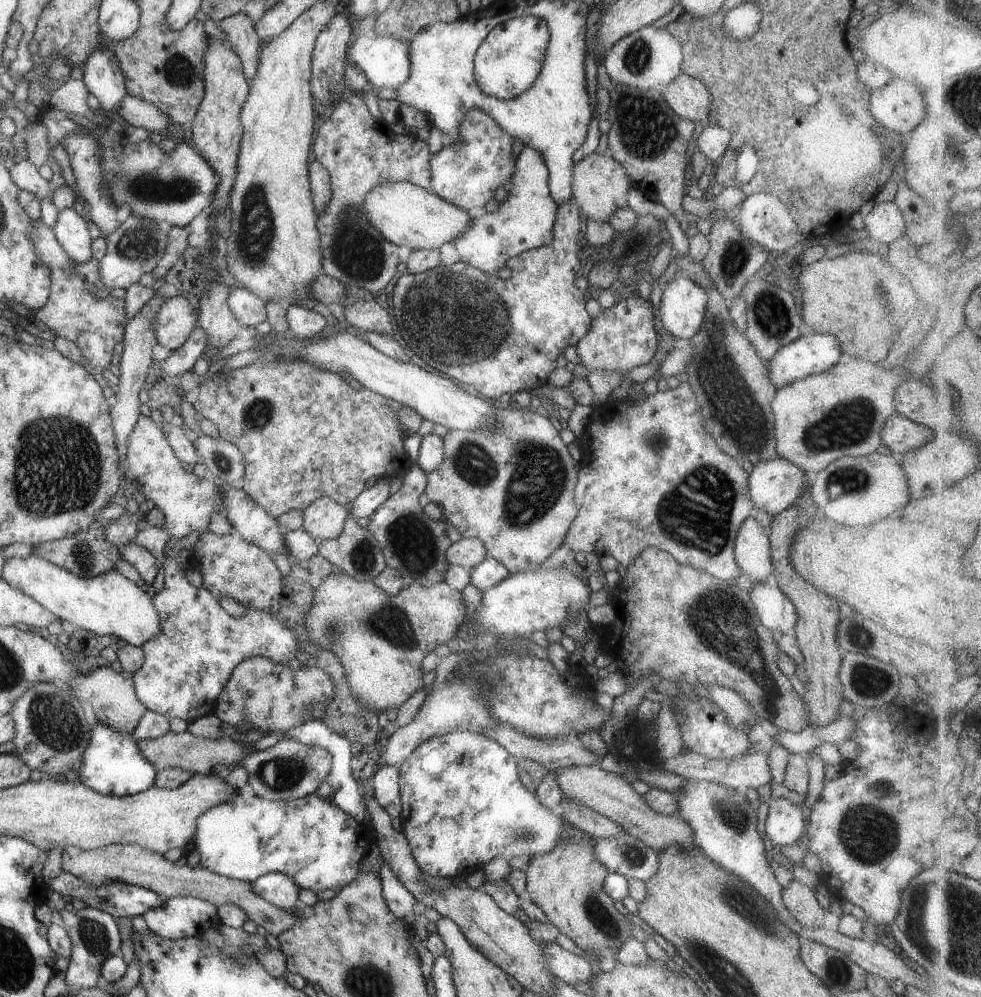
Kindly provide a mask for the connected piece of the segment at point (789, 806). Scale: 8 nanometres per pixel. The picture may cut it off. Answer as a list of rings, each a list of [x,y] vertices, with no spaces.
[[[772,799],[769,803],[769,811],[765,822],[767,837],[774,845],[778,844],[780,847],[790,846],[794,844],[798,838],[805,838],[806,822],[804,822],[804,816],[802,814],[802,809],[794,805],[789,799]]]

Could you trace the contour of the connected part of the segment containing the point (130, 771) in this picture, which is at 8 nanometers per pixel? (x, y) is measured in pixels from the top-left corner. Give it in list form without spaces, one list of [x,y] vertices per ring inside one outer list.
[[[104,723],[96,726],[76,768],[78,780],[97,793],[117,797],[135,795],[151,787],[155,784],[157,770],[144,758],[137,742],[131,734],[118,732]]]

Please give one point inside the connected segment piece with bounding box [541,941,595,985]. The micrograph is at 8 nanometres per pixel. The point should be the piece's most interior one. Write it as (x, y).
(572, 969)

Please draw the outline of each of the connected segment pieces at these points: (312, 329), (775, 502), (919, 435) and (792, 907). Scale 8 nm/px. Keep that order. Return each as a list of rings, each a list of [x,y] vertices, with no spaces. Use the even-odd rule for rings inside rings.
[[[294,304],[286,306],[289,332],[298,338],[305,339],[318,335],[328,326],[326,318],[311,308],[311,305]]]
[[[770,459],[753,466],[749,493],[758,510],[775,516],[790,508],[811,482],[811,475],[793,462]]]
[[[898,414],[890,415],[881,428],[881,442],[899,457],[908,451],[926,446],[934,435],[932,428]]]
[[[793,880],[783,890],[783,903],[803,927],[822,928],[822,919],[826,911],[808,885]]]

